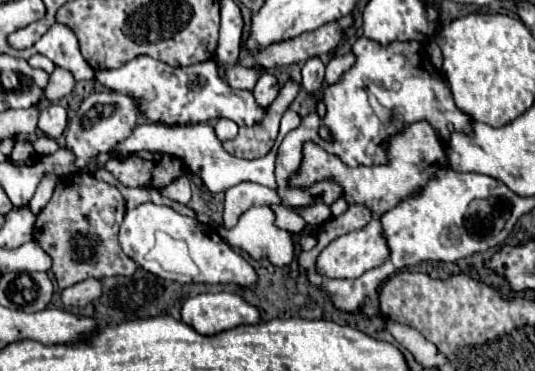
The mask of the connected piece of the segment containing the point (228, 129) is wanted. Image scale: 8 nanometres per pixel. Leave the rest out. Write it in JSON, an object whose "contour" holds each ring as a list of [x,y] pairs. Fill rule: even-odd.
{"contour":[[[219,119],[217,125],[215,125],[215,133],[221,141],[227,141],[227,139],[233,139],[237,135],[237,123],[231,121],[231,119]]]}

